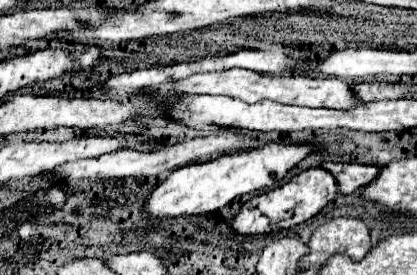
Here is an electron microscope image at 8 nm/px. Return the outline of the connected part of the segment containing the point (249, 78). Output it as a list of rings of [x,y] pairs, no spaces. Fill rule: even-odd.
[[[228,69],[220,73],[198,73],[192,77],[186,77],[176,83],[176,89],[182,93],[190,95],[228,95],[228,97],[238,97],[246,103],[258,103],[264,99],[276,101],[276,103],[286,103],[286,105],[302,105],[302,107],[332,107],[332,109],[354,109],[360,107],[362,101],[356,97],[352,87],[336,77],[302,77],[302,75],[292,75],[292,77],[270,77],[262,75],[256,71],[248,69]]]

